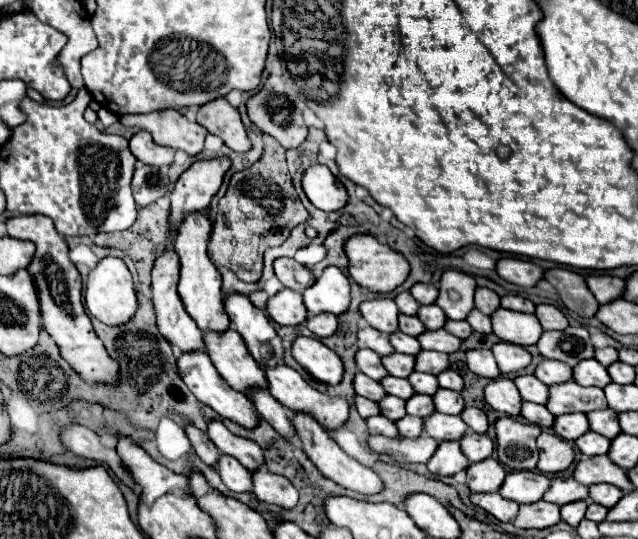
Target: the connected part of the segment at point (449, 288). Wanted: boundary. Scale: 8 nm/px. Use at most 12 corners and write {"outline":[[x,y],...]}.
{"outline":[[446,270],[436,304],[448,318],[464,320],[474,306],[476,282]]}

